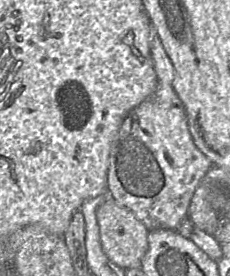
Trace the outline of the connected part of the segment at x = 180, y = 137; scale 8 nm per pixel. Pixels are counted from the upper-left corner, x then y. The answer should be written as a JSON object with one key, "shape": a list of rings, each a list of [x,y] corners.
{"shape":[[[153,27],[151,57],[157,76],[155,92],[134,108],[115,135],[109,154],[108,194],[131,210],[150,231],[176,230],[188,219],[191,200],[212,161],[195,145],[184,106],[174,90],[174,66]]]}

